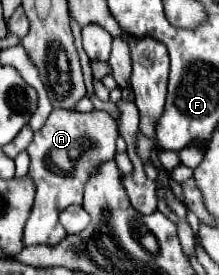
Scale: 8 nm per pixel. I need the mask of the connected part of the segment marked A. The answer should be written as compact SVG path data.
M53 109L45 125L35 133L27 147L31 165L29 177L35 183L35 201L29 219L23 229L25 245L57 245L65 239L65 229L59 223L59 213L67 205L83 203L85 179L89 179L93 167L105 159L115 157L115 141L119 137L119 125L107 111L77 113L67 109Z

